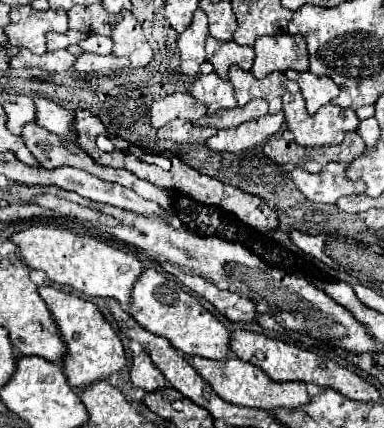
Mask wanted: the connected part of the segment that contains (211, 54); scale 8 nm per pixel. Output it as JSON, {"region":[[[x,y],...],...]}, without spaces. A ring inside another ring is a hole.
{"region":[[[208,36],[206,40],[206,54],[208,54],[208,62],[214,66],[214,72],[220,78],[228,78],[228,68],[232,64],[240,66],[242,70],[250,70],[254,60],[252,48],[240,46],[236,42],[218,42],[212,36]]]}

